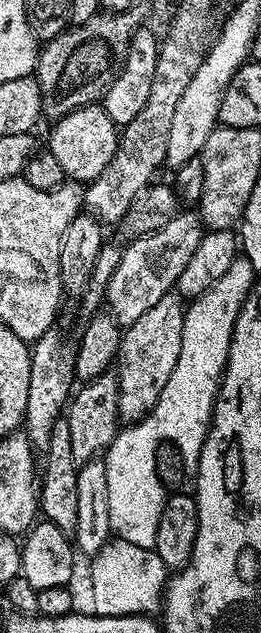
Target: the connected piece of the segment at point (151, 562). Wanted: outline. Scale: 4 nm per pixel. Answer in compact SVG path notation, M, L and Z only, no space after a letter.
M112 537L94 555L90 564L93 569L93 594L97 612L105 617L134 614L151 617L162 608L169 569L152 548L132 545L130 541Z

